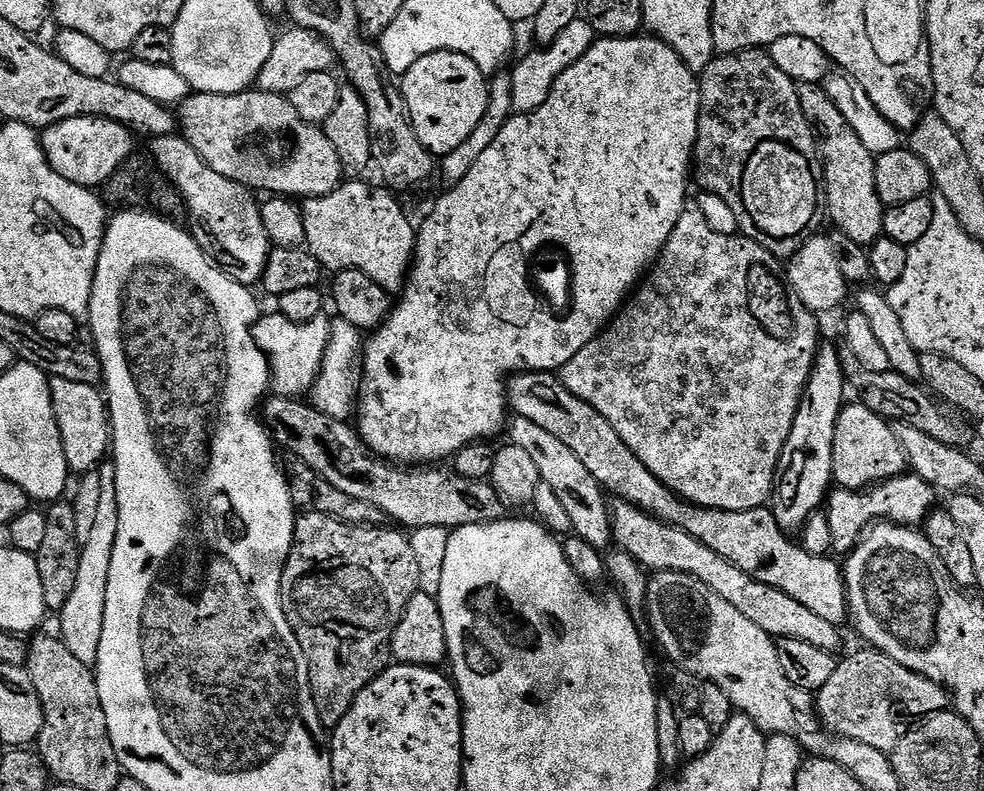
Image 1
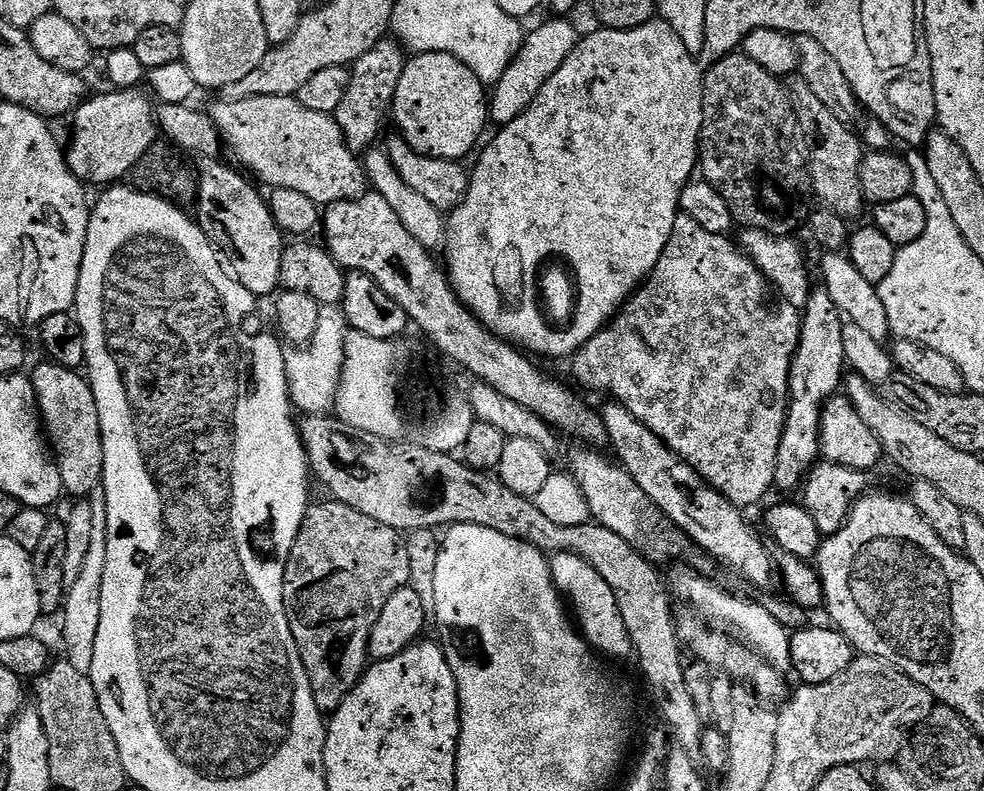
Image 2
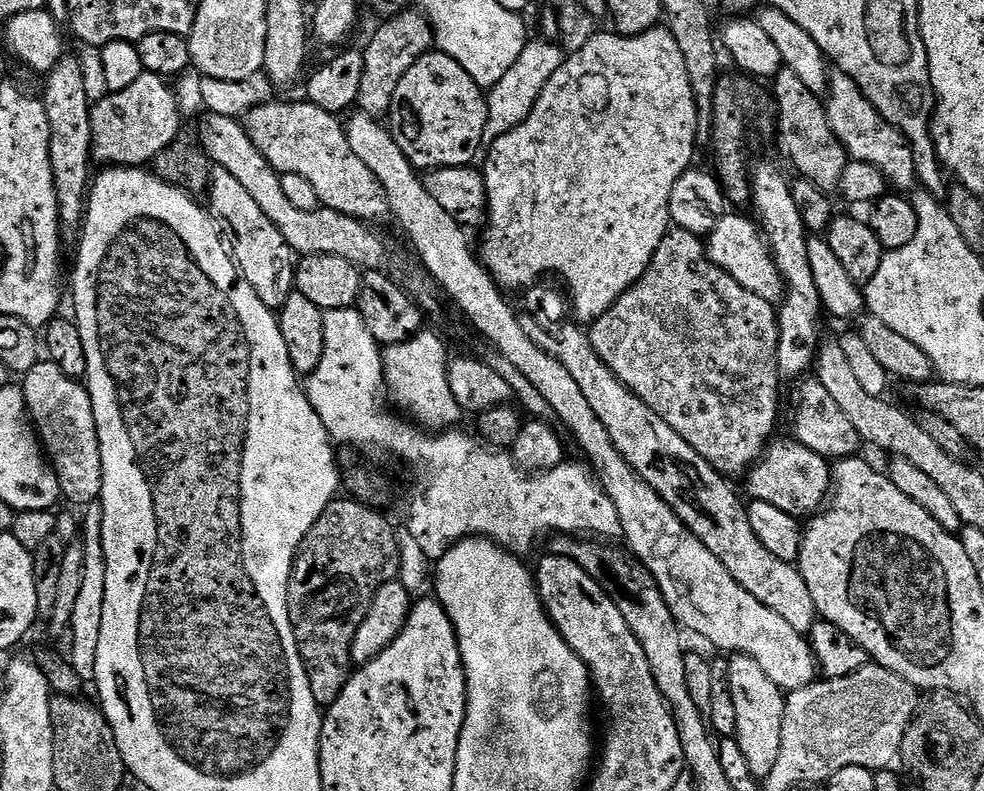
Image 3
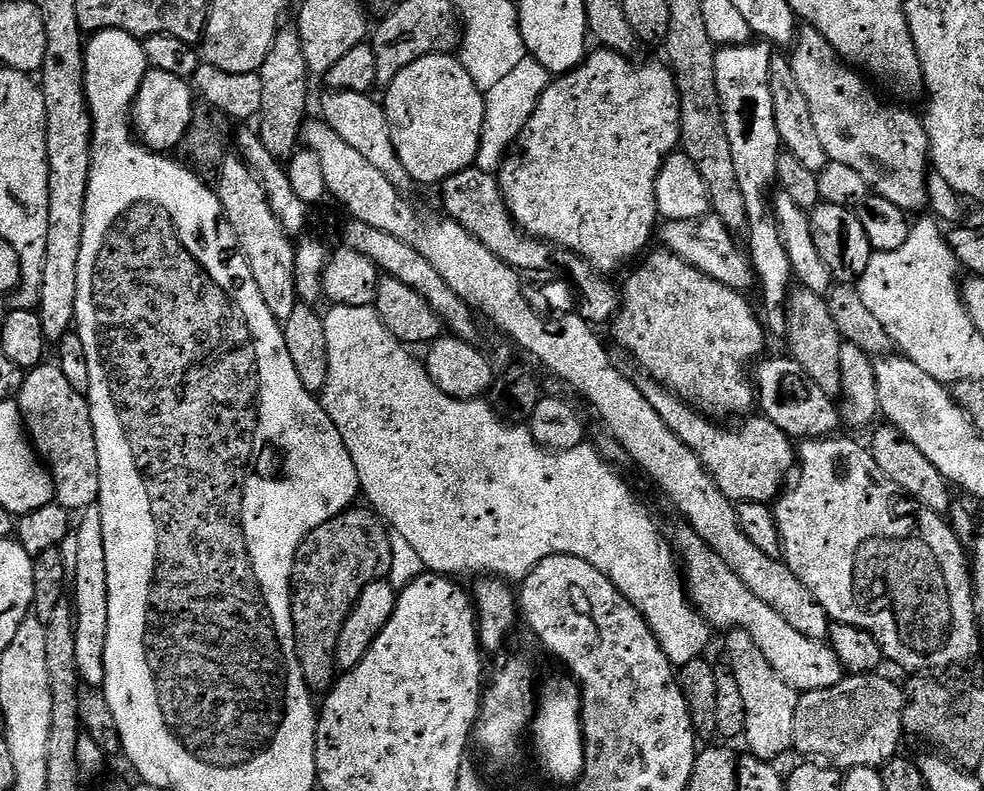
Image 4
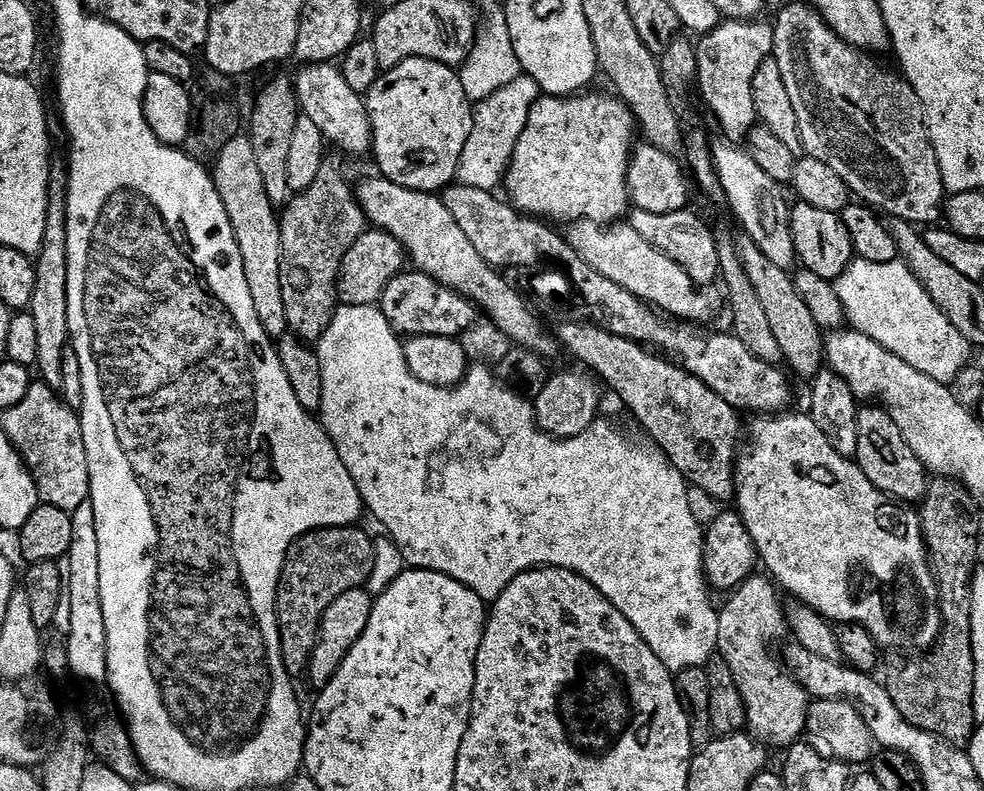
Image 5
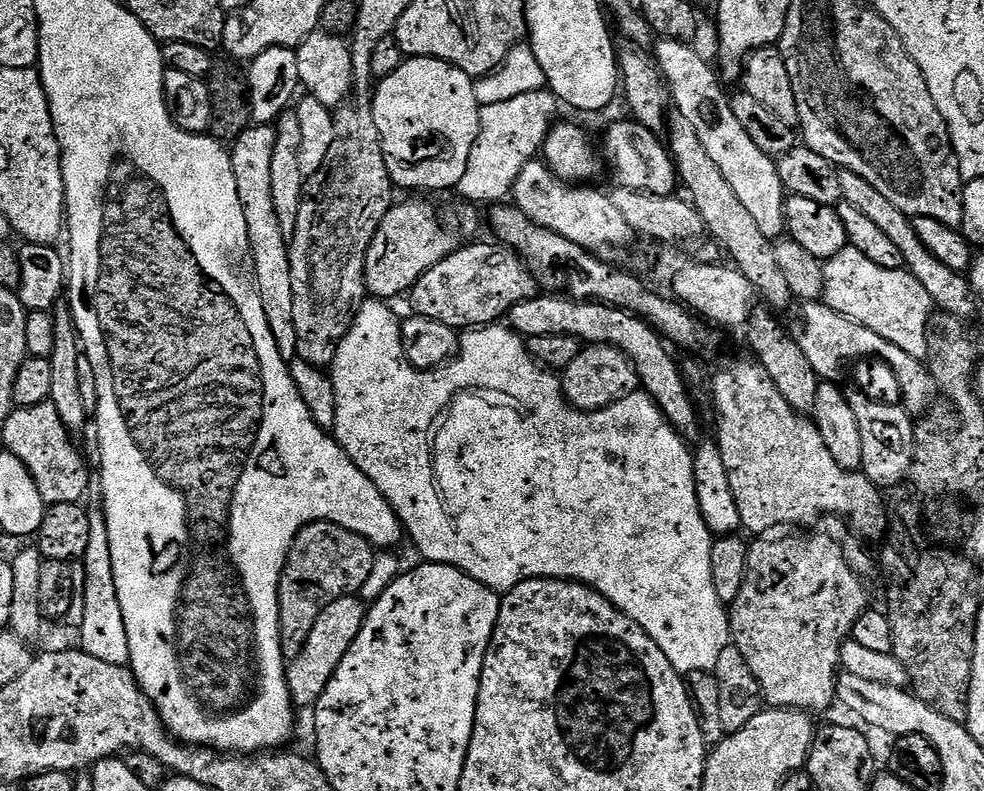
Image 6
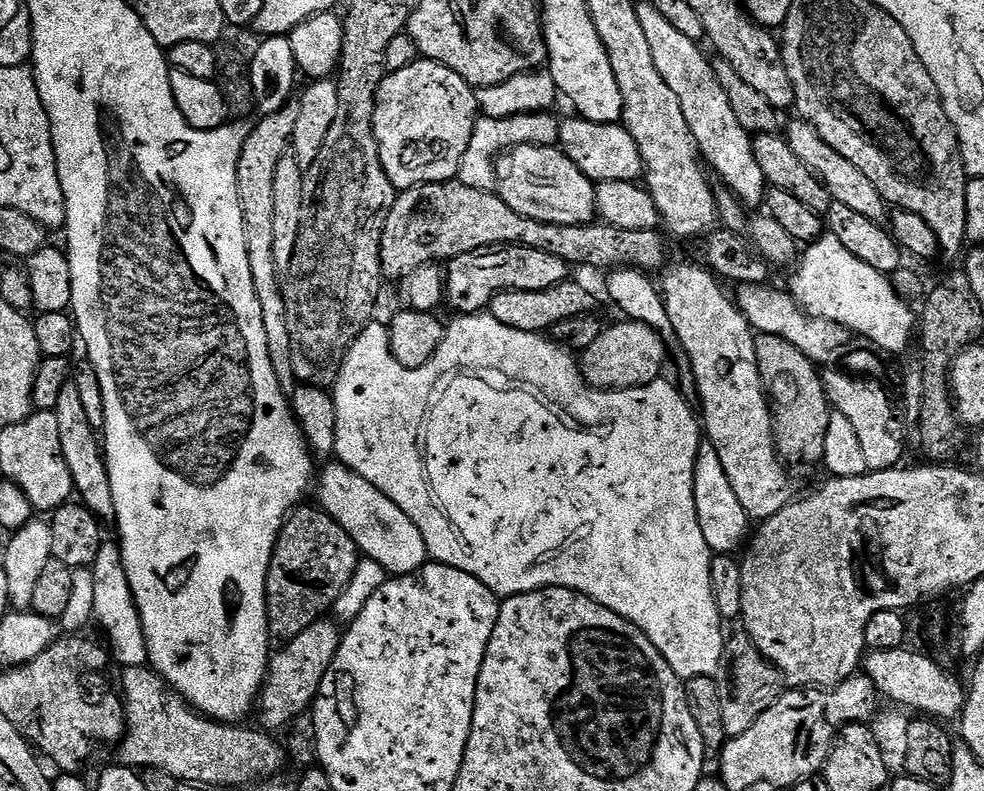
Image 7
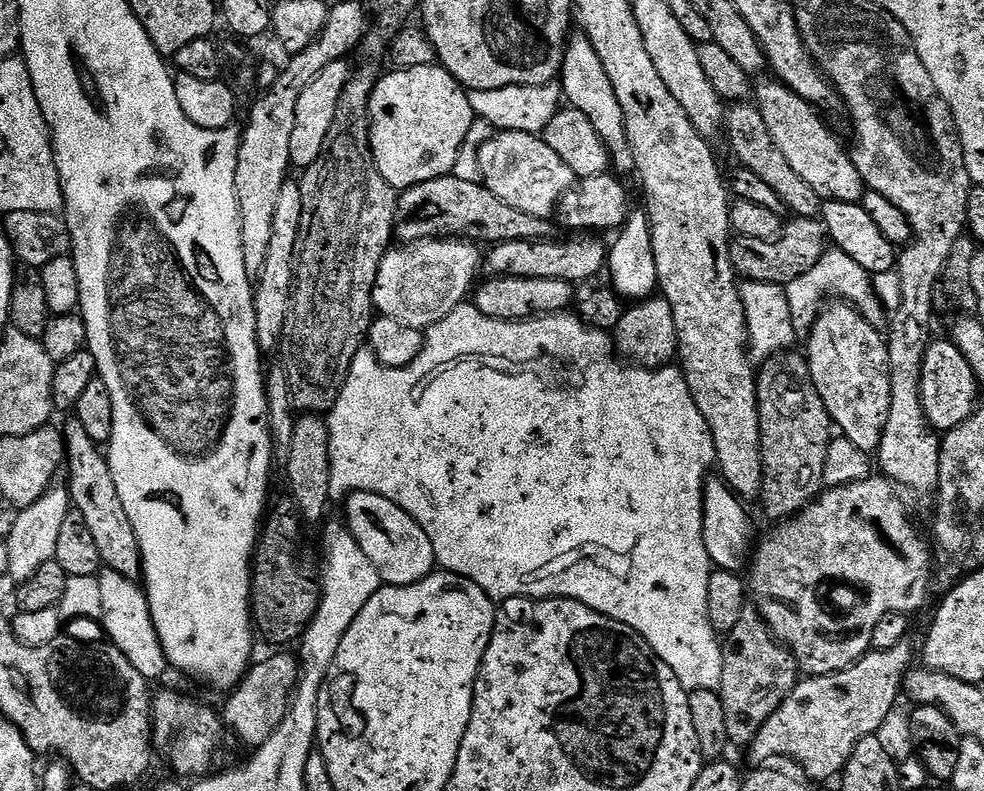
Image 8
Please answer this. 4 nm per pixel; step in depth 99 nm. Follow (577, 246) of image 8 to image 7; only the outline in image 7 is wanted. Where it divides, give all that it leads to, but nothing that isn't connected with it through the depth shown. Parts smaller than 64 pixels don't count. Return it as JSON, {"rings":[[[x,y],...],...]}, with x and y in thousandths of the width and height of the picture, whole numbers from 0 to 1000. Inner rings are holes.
{"rings":[[[503,308],[497,314],[482,316],[478,321],[470,321],[465,326],[454,330],[451,379],[460,389],[460,396],[468,399],[483,399],[491,396],[507,369],[559,367],[563,362],[574,358],[578,353],[577,344],[579,344],[579,335],[571,326],[563,326],[563,321],[551,321],[551,316],[527,314],[525,308]]]}

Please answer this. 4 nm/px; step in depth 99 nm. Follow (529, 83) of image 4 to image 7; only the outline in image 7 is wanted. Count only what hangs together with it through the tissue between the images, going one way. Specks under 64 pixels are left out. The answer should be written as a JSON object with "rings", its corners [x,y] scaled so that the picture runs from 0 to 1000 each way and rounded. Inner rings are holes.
{"rings":[[[559,142],[536,143],[520,148],[500,149],[494,145],[485,148],[482,169],[470,204],[470,216],[465,226],[470,235],[478,235],[482,240],[504,243],[504,204],[528,183],[546,182],[562,185],[568,181],[570,153],[564,150]]]}

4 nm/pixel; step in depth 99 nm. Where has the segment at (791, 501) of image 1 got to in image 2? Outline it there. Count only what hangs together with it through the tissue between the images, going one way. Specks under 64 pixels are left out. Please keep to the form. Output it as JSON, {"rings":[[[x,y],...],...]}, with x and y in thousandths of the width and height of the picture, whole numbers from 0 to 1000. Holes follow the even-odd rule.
{"rings":[[[835,362],[825,365],[825,375],[815,392],[813,431],[803,463],[801,489],[801,522],[797,535],[795,559],[791,564],[788,616],[805,622],[816,613],[828,587],[834,580],[833,540],[837,512],[855,494],[860,479],[860,442],[856,437],[859,406],[854,398],[848,377]]]}

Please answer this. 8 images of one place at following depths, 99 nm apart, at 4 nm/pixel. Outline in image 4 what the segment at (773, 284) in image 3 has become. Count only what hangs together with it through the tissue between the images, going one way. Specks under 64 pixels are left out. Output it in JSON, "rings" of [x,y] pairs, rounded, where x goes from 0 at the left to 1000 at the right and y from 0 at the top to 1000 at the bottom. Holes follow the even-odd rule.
{"rings":[[[721,271],[714,273],[712,278],[681,278],[670,290],[669,298],[675,302],[674,312],[687,324],[692,324],[701,336],[708,339],[713,346],[742,362],[747,369],[759,370],[760,363],[765,363],[766,345],[764,343],[764,330],[752,314],[747,308],[746,297],[743,291],[737,286],[728,272]]]}

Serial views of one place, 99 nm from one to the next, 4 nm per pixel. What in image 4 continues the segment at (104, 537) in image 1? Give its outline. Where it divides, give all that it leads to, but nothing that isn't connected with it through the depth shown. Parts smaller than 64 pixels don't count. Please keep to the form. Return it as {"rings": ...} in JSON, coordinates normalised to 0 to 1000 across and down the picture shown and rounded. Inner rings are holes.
{"rings":[[[96,636],[90,642],[84,643],[83,651],[80,654],[79,661],[75,668],[75,683],[77,678],[77,723],[75,718],[75,733],[77,728],[77,759],[75,757],[75,777],[77,780],[77,805],[75,807],[75,832],[77,841],[81,848],[81,858],[84,863],[96,867],[97,870],[103,869],[106,863],[106,828],[108,827],[108,802],[112,791],[112,761],[110,760],[110,742],[108,741],[108,685],[104,680],[104,650],[102,649],[101,636]]]}

